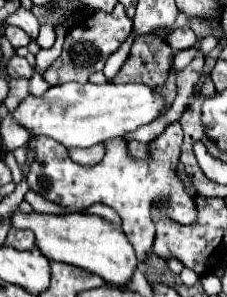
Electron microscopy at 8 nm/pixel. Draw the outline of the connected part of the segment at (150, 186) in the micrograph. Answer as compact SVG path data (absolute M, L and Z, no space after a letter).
M178 121L170 123L166 130L154 141L150 143L151 155L148 159L138 159L138 157L132 157L128 153L128 145L122 137L114 137L110 141L104 143L106 147L106 155L104 159L94 165L94 167L88 167L88 165L80 165L80 163L74 163L68 155L68 151L58 145L56 141L52 139L46 139L46 137L34 137L30 143L28 143L28 149L34 151L34 161L28 169L28 175L26 175L26 181L30 185L32 191L40 193L44 199L50 199L54 203L60 203L60 205L66 205L72 213L74 211L82 211L86 207L90 207L92 203L106 203L110 205L112 209L116 209L116 213L122 217L122 229L126 231L126 237L128 241L134 245L136 249L136 255L138 259L144 259L150 251L152 251L152 241L154 241L154 223L152 223L152 215L150 215L150 209L160 201L168 201L170 203L170 219L178 221L178 223L184 223L184 225L190 225L198 219L198 207L194 203L194 199L184 191L178 175L176 175L176 163L178 163L178 157L180 157L180 149L182 149L182 125Z

